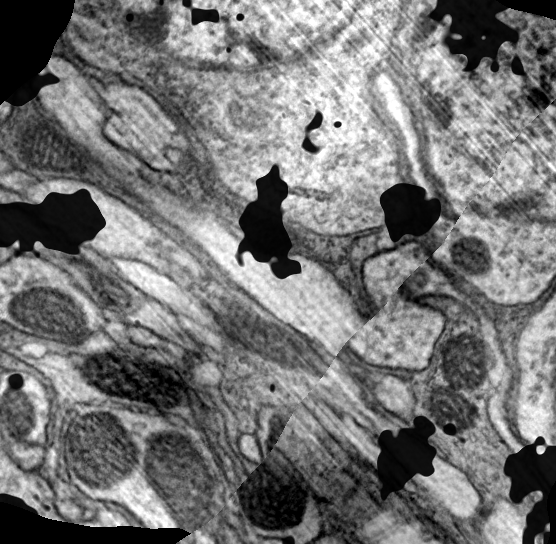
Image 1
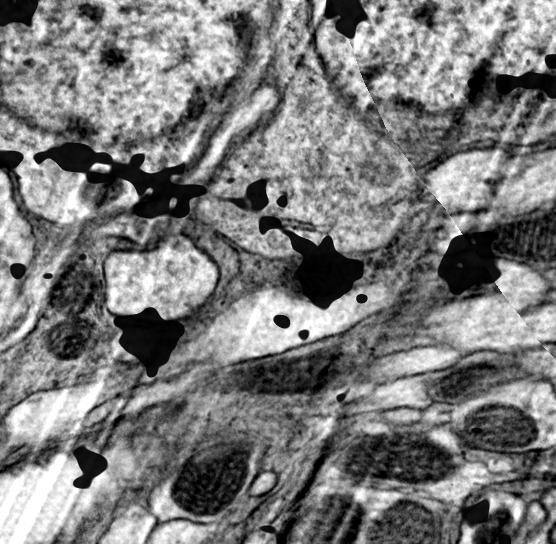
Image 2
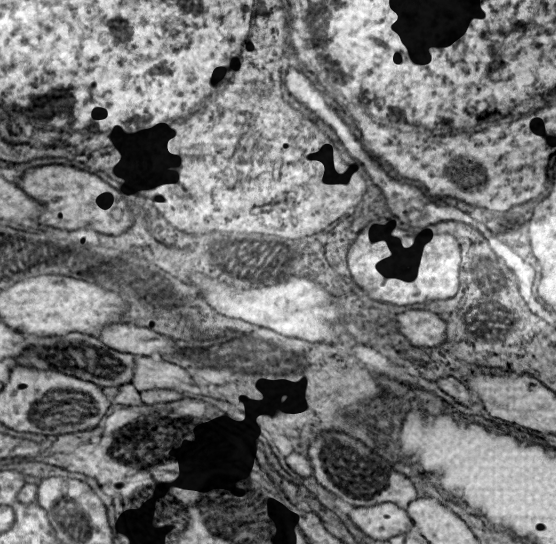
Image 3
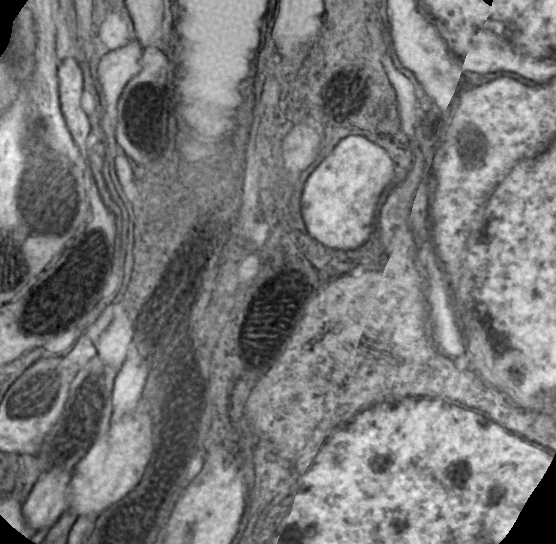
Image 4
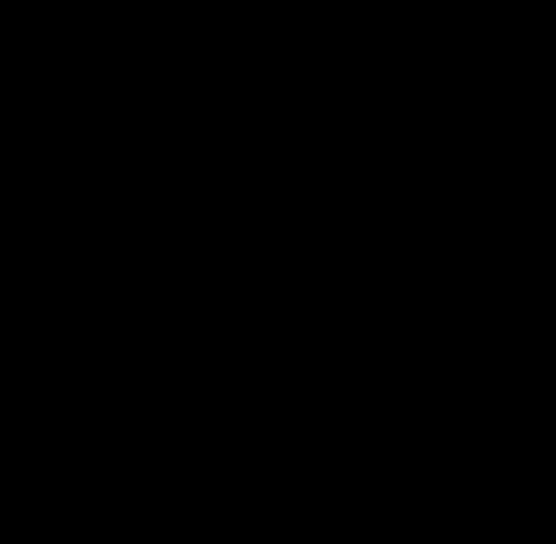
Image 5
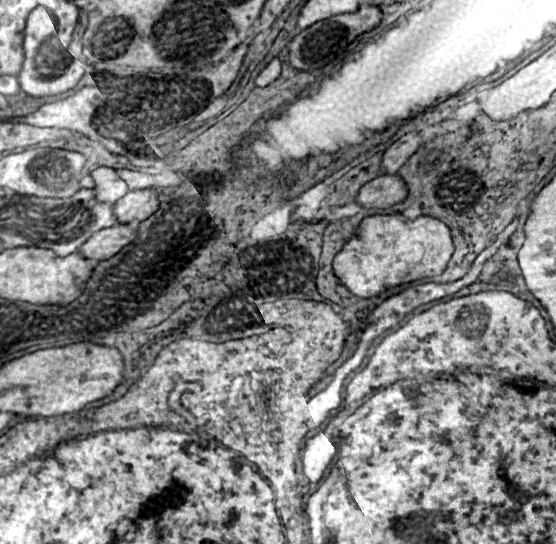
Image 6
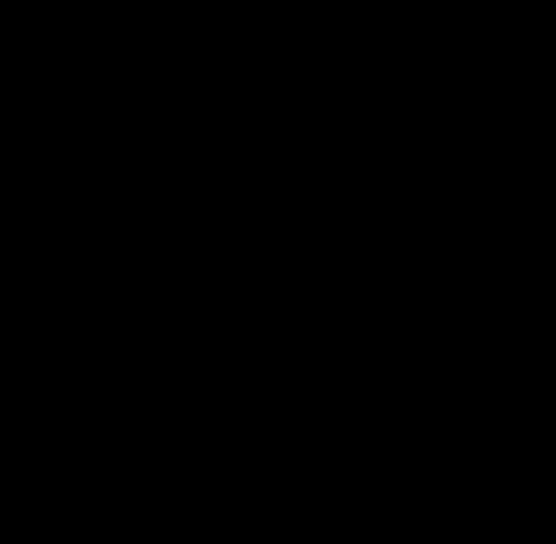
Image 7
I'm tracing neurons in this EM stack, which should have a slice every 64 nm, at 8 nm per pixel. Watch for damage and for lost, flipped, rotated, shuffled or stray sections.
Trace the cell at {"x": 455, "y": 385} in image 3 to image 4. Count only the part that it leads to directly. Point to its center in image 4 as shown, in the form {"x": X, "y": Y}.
{"x": 269, "y": 96}

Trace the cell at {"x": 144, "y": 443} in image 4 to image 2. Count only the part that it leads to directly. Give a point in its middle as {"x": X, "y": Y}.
{"x": 510, "y": 322}

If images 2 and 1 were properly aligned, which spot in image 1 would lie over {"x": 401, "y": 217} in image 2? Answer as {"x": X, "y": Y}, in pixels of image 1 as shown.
{"x": 212, "y": 150}

